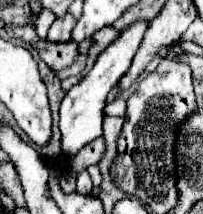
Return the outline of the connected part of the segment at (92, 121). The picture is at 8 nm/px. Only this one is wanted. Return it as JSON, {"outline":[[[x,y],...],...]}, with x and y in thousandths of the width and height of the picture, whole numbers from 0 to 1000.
{"outline":[[[700,93],[660,103],[631,140],[611,140],[591,159],[591,178],[562,206],[542,206],[483,262],[463,318],[325,430],[305,495],[296,495],[296,570],[286,570],[296,617],[305,617],[305,710],[315,720],[384,720],[384,701],[404,701],[424,673],[443,673],[483,636],[502,636],[502,551],[512,551],[522,449],[640,318],[650,271],[700,196],[719,131],[729,131],[729,103],[700,103]]]}

